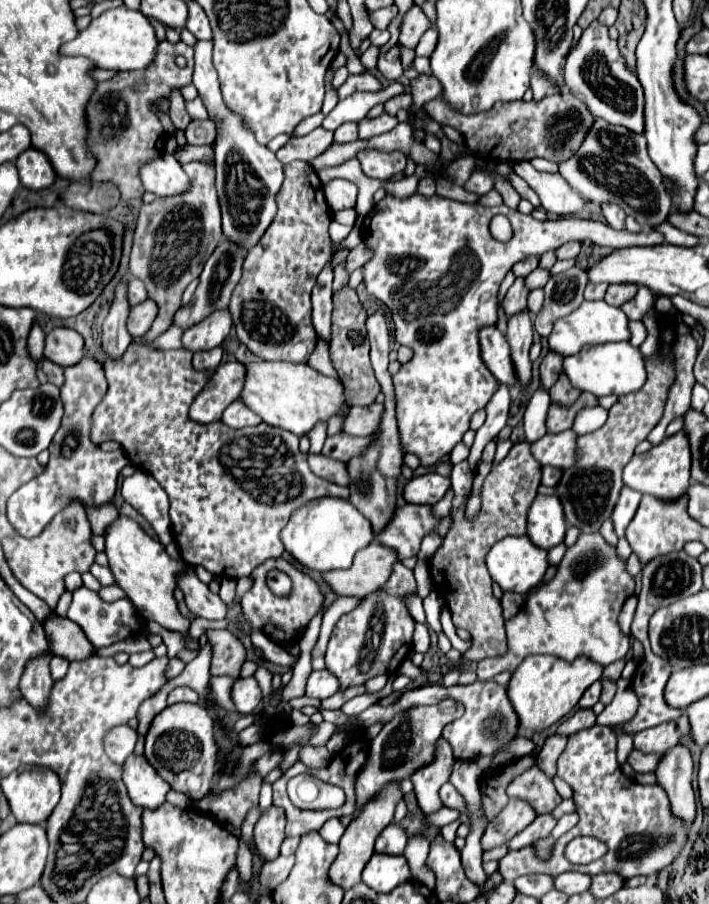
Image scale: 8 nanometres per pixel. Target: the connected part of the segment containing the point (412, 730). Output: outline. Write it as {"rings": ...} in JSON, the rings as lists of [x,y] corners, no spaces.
{"rings":[[[444,699],[438,705],[412,707],[410,711],[396,715],[388,725],[384,725],[384,729],[370,741],[368,763],[356,779],[356,785],[354,785],[356,811],[354,811],[354,815],[358,815],[358,811],[364,809],[364,805],[368,803],[370,797],[374,797],[376,793],[382,791],[382,785],[408,779],[412,773],[416,773],[418,769],[432,763],[434,753],[436,753],[436,743],[442,737],[442,727],[446,723],[450,723],[452,719],[458,719],[462,713],[464,713],[464,707],[460,707],[460,703],[456,703],[454,699]]]}

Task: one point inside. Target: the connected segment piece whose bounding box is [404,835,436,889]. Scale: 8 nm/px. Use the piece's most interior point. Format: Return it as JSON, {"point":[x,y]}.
{"point":[416,852]}

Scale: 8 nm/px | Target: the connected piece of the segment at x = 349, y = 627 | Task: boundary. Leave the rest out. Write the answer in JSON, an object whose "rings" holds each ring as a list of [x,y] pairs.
{"rings":[[[402,563],[394,571],[378,595],[370,595],[360,607],[340,617],[326,651],[326,669],[340,681],[340,691],[364,685],[376,675],[392,675],[411,649],[414,619],[410,617],[403,598],[416,593],[414,573]]]}

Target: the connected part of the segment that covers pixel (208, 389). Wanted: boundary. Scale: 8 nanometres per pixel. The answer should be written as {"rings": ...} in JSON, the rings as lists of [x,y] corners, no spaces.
{"rings":[[[226,363],[216,369],[206,387],[196,395],[190,405],[190,419],[196,423],[214,423],[220,421],[222,411],[238,399],[244,385],[244,365]]]}

